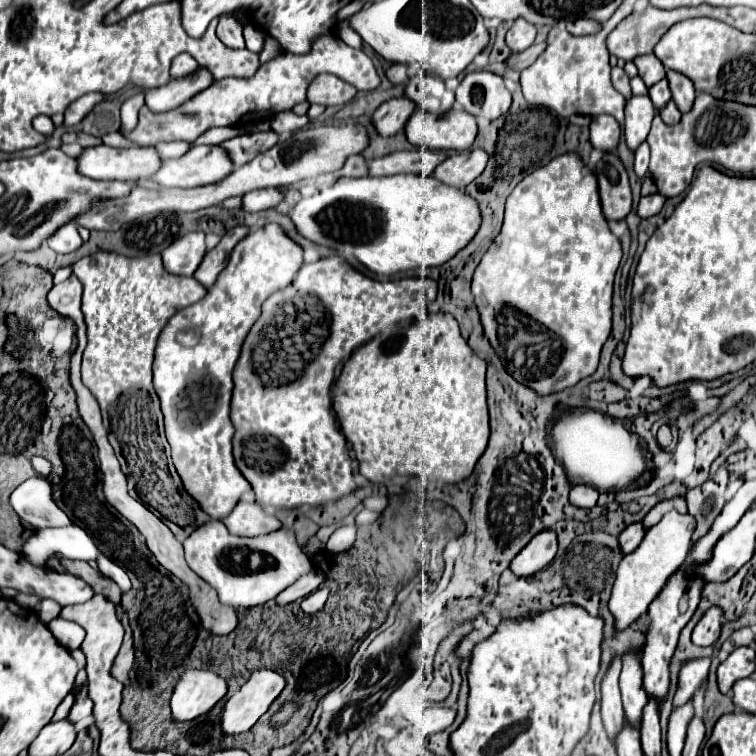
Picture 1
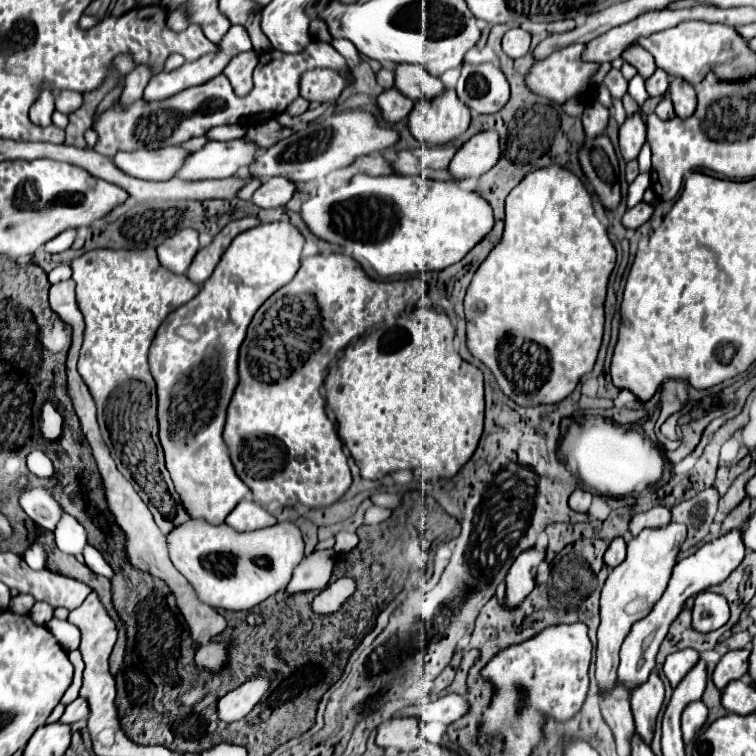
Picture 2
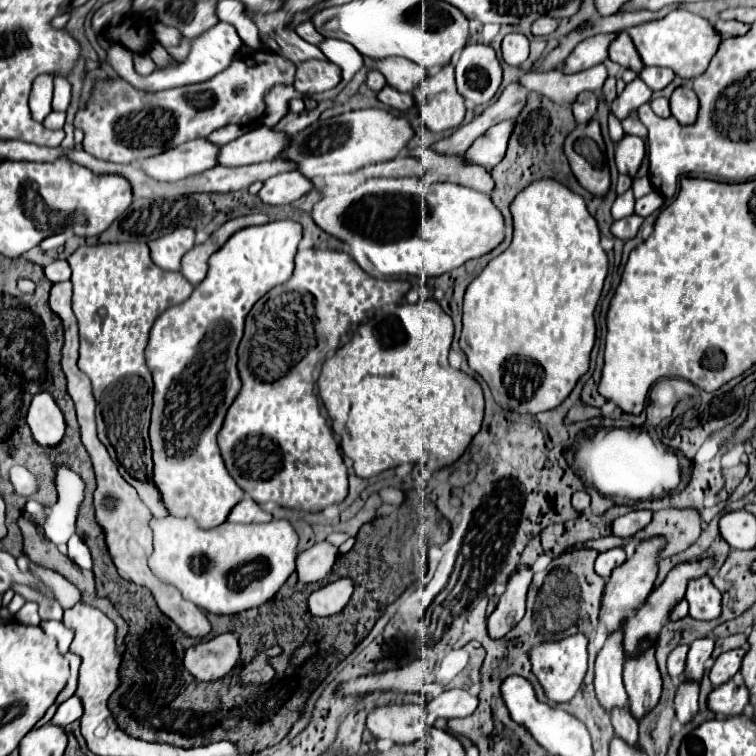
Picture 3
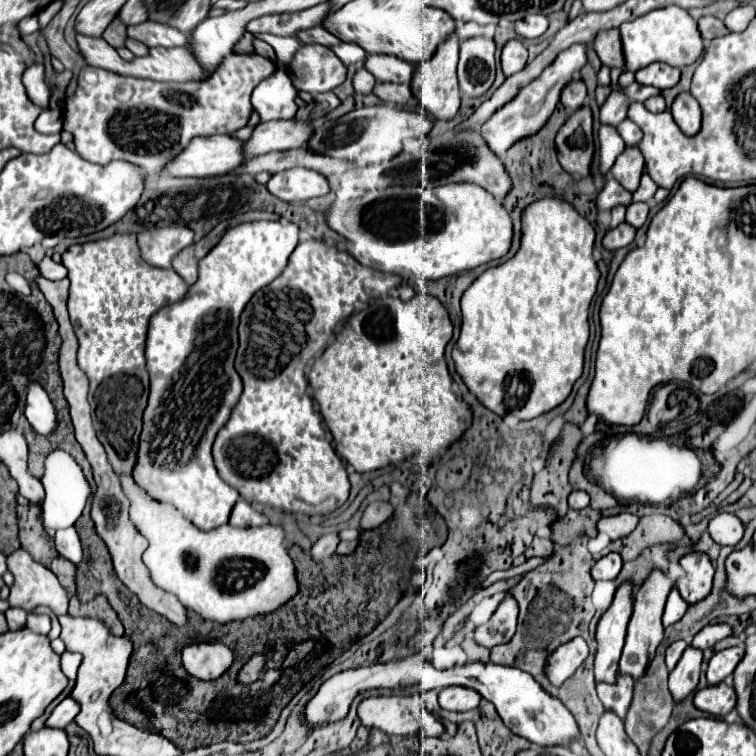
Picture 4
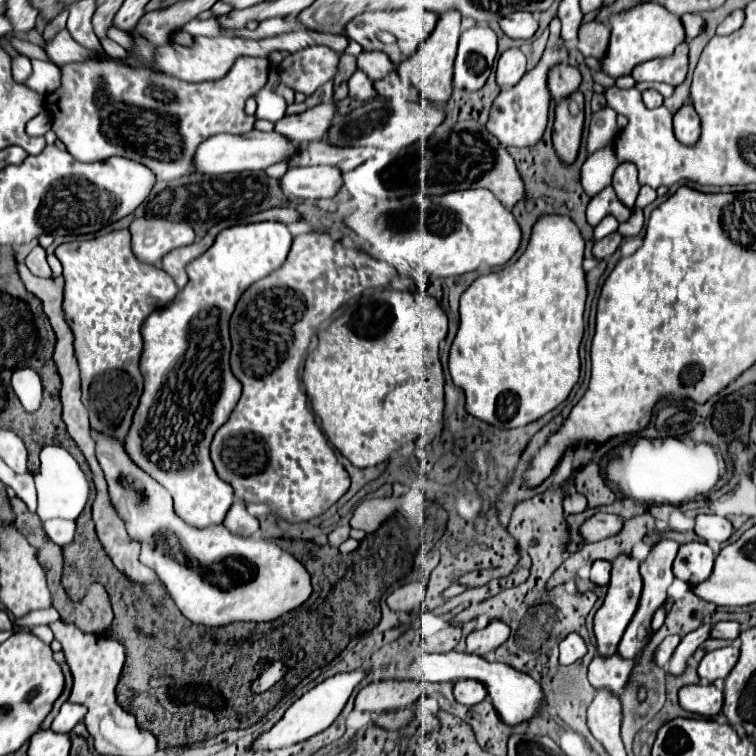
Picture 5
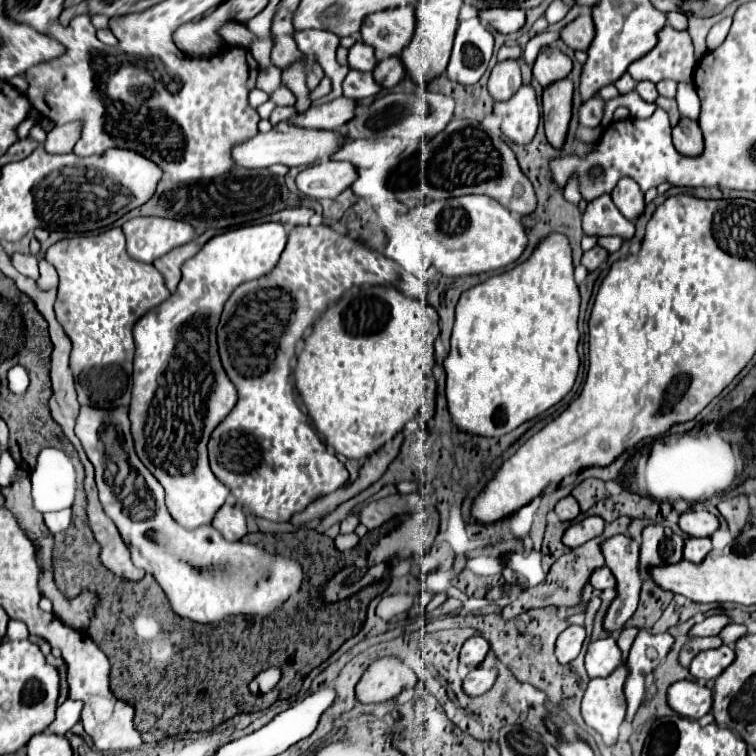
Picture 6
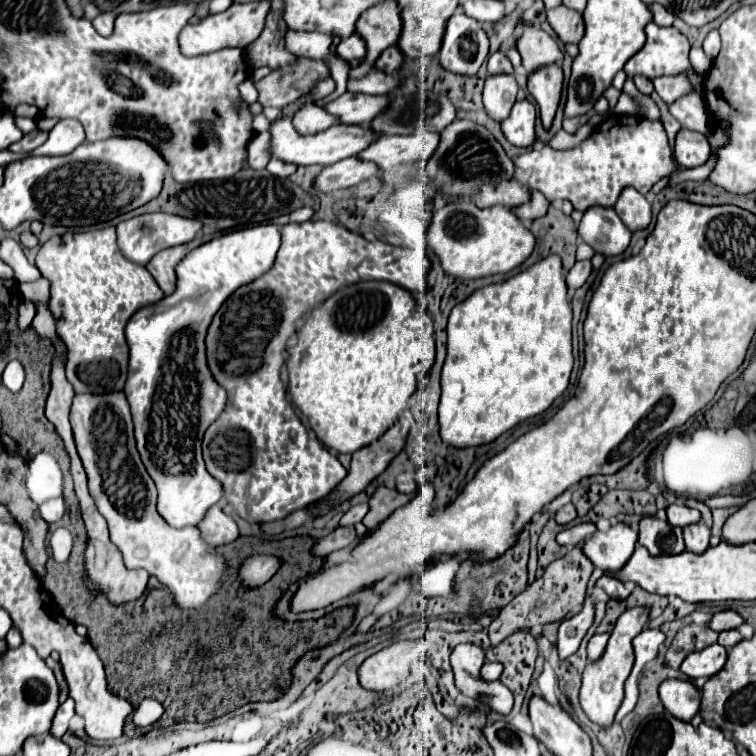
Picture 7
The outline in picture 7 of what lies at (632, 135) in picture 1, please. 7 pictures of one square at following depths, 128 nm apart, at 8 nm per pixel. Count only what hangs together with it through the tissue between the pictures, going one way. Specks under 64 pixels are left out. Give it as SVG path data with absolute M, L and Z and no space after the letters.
M632 186L622 190L614 208L622 222L628 226L628 230L632 232L646 228L650 224L650 202Z

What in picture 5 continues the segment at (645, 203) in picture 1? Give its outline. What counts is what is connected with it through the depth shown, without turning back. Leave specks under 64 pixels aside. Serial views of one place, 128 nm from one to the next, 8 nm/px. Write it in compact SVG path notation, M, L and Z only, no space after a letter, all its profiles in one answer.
M612 232L612 234L608 234L606 238L602 238L602 240L598 240L596 244L594 244L594 256L598 258L598 260L602 260L602 258L608 258L610 254L614 254L616 252L616 248L620 246L620 242L622 242L622 234L620 232Z

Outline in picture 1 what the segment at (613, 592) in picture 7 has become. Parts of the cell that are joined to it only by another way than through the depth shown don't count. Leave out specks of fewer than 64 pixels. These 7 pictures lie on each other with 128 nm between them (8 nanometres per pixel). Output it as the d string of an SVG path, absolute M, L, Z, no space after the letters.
M634 522L630 524L622 534L620 534L620 548L624 554L630 554L632 550L636 550L640 546L640 542L644 540L646 528L642 522Z

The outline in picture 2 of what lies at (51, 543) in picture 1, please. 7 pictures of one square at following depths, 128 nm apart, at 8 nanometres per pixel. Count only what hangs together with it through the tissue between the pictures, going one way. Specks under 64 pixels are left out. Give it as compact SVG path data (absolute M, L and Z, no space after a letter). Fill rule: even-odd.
M64 514L60 520L60 526L56 526L56 530L54 530L54 536L56 536L56 546L62 552L72 554L76 558L82 558L82 552L88 546L88 534L74 520L74 516ZM32 544L26 552L24 552L24 560L26 560L26 564L32 568L32 570L42 570L42 568L46 568L46 558L48 558L48 554L46 554L46 550L42 548L42 544Z

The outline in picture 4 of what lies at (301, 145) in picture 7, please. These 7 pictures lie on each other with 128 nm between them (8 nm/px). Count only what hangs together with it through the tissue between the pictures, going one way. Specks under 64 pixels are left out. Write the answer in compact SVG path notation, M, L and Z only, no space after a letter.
M220 134L194 138L164 166L164 174L204 178L232 172L236 164L244 162L244 156L240 156L240 144L240 140Z

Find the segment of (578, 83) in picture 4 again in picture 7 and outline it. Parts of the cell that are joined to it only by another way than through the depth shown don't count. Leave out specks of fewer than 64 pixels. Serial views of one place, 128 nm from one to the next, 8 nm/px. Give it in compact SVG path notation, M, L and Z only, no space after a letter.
M524 24L524 34L518 40L518 50L528 74L534 74L542 66L564 60L564 52L558 48L558 44L544 30L536 30L530 24Z

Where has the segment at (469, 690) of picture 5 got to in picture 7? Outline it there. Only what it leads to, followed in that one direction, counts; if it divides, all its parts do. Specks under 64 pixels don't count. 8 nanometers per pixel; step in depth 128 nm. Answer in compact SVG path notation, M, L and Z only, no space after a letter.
M486 662L486 664L482 666L482 670L480 670L480 676L482 676L482 680L486 680L486 682L498 680L500 674L502 674L502 664L498 664L498 662Z

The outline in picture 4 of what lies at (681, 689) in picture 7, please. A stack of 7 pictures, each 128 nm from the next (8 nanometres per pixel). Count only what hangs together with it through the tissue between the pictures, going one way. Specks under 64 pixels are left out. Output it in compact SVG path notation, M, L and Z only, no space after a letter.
M720 682L718 686L708 686L694 694L694 706L712 716L726 716L736 708L736 692L732 686Z

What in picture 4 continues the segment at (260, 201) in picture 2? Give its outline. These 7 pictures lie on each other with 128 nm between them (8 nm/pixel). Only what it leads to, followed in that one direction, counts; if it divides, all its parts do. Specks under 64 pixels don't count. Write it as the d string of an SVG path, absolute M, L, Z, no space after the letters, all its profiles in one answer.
M290 168L278 172L266 184L268 192L284 202L300 202L328 194L328 182L318 172L308 168Z

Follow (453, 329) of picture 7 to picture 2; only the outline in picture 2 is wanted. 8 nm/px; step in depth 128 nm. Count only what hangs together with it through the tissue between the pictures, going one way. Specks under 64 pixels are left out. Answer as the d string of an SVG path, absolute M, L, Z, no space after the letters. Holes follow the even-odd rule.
M552 164L530 172L508 194L502 240L492 248L488 258L476 270L464 298L464 310L472 354L492 370L504 394L510 396L516 404L536 406L560 402L576 388L584 374L592 372L604 336L606 286L614 264L616 250L608 238L608 230L596 218L586 186L568 168ZM512 334L516 338L532 340L526 346L528 354L516 354L516 360L510 356L508 362L498 362L502 360L498 358L498 348L504 338Z

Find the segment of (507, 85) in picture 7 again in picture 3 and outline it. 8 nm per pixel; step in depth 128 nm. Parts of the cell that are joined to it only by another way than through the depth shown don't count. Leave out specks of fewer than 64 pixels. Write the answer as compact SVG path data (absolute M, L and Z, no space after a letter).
M508 34L502 40L502 58L510 66L520 66L528 58L528 38L524 34Z

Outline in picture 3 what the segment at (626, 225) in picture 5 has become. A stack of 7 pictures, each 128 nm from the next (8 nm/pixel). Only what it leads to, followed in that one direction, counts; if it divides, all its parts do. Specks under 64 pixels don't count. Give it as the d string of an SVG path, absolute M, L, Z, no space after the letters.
M650 192L650 194L646 194L644 198L636 200L634 212L640 214L642 218L646 218L646 216L650 216L652 212L656 212L662 204L664 204L664 198L662 198L658 192Z

